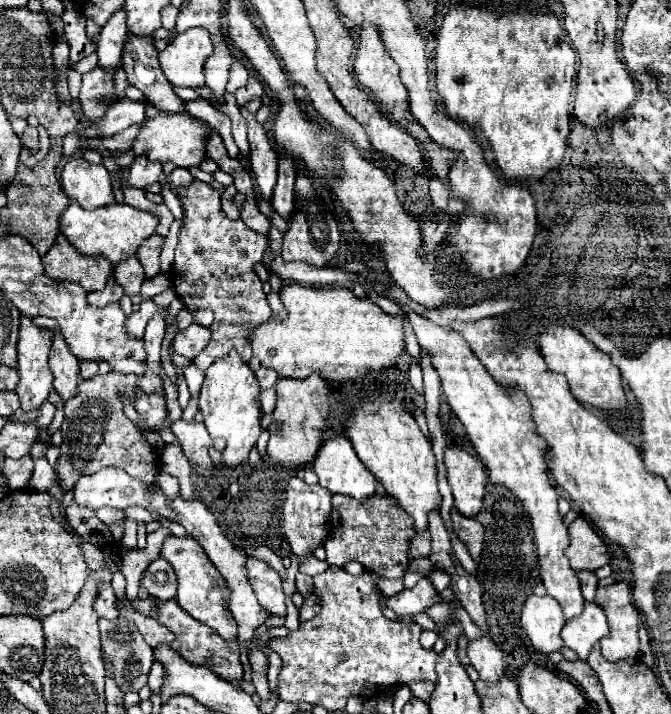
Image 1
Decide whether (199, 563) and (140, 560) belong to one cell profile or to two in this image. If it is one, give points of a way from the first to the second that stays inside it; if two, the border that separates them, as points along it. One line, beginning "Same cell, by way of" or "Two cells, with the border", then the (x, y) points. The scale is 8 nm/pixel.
Two cells, with the border (161, 556), (160, 551), (162, 545), (164, 544), (166, 537), (171, 536)

